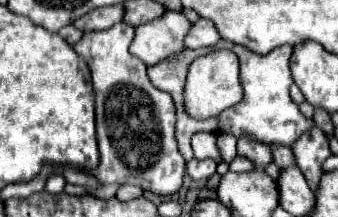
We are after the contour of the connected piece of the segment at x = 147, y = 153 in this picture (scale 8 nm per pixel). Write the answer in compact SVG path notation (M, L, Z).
M124 22L102 30L102 32L84 32L80 42L74 44L74 50L90 68L92 88L94 88L94 102L96 102L96 138L100 150L100 162L96 170L84 170L92 174L100 184L134 184L142 190L154 192L158 196L172 196L180 190L184 178L184 158L178 152L176 136L174 136L174 122L176 110L172 96L152 86L146 74L144 62L128 52L134 38L134 28L126 26Z

